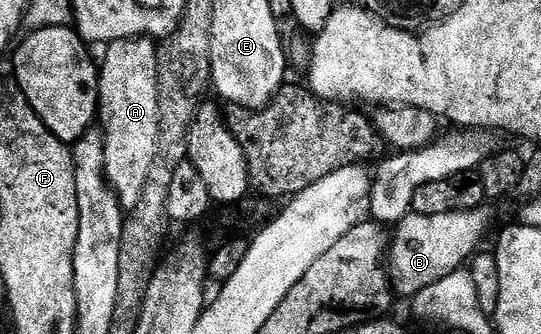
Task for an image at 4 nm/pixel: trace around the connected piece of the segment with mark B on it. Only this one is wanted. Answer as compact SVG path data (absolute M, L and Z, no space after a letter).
M482 207L460 209L453 213L432 216L411 211L395 224L390 251L396 254L395 258L398 259L398 283L395 284L398 288L393 294L399 298L414 298L416 294L442 281L457 269L463 268L475 256L479 248L477 245L482 241L482 228L490 221L484 210Z

